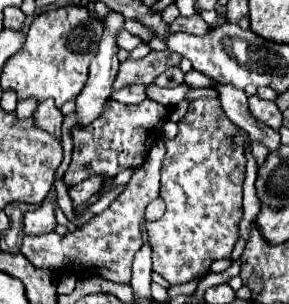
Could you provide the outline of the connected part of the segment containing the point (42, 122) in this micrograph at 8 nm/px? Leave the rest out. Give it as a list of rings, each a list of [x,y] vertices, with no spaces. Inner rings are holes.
[[[43,101],[37,105],[35,113],[33,113],[33,119],[35,119],[35,127],[55,135],[57,139],[61,137],[61,123],[63,123],[63,115],[61,111],[53,105],[53,101]]]

